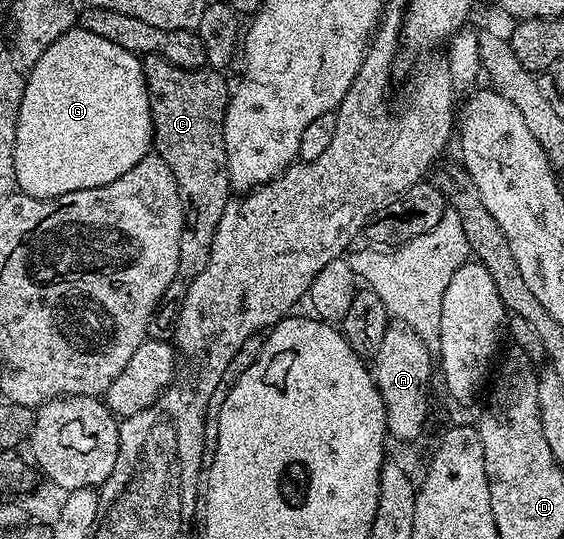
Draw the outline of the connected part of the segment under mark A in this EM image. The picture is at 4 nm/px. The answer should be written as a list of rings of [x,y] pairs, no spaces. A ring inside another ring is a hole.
[[[390,323],[384,331],[383,338],[380,339],[379,353],[372,360],[372,372],[374,374],[374,382],[378,384],[378,390],[386,404],[386,427],[392,434],[393,440],[395,437],[398,441],[414,441],[421,435],[422,428],[426,425],[426,416],[430,413],[430,357],[432,361],[432,351],[420,339],[420,335],[416,335],[416,331],[412,331],[408,326],[401,323]]]

